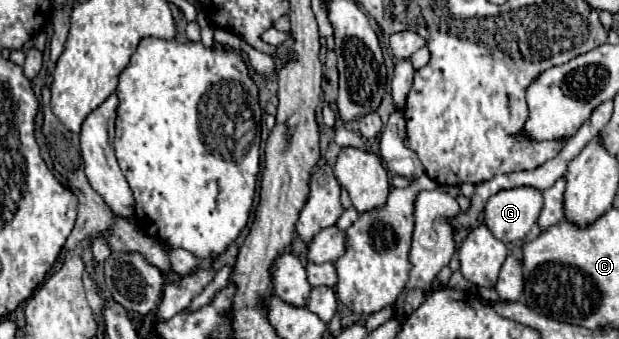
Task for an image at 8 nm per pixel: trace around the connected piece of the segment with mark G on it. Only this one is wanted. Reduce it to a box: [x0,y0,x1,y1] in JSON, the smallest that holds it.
[484,188,542,244]

